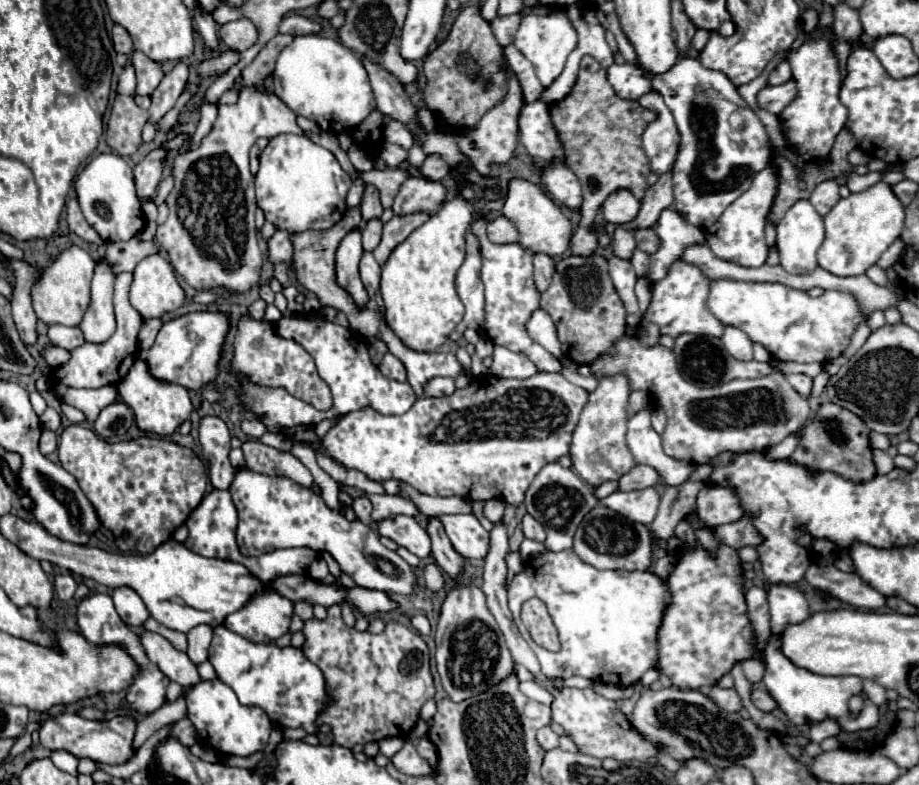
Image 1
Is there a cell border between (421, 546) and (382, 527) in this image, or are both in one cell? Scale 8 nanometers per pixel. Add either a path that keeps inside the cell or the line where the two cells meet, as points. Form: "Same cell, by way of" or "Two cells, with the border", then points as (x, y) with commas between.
Same cell, by way of (403, 540)

